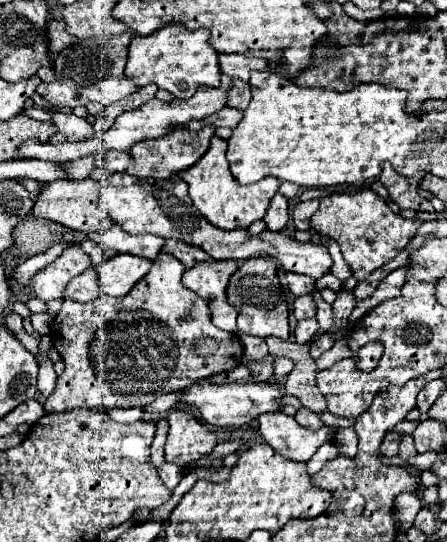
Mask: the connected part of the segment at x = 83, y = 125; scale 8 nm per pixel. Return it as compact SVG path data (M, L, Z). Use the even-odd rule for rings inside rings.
M52 111L52 113L54 113L54 123L58 125L58 135L54 135L54 139L50 139L52 143L64 143L66 139L86 141L86 139L94 137L94 129L86 119L76 117L72 113L60 113L60 111Z

